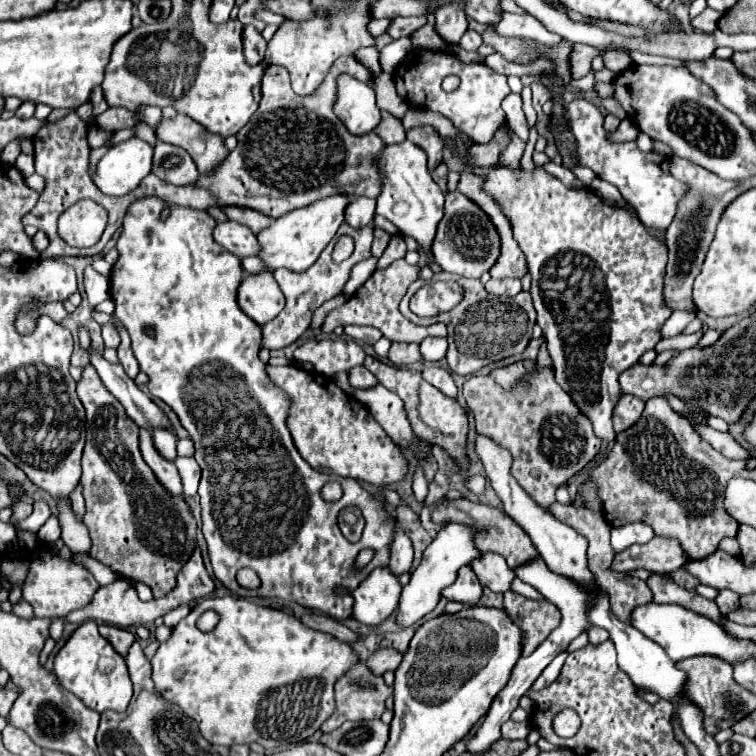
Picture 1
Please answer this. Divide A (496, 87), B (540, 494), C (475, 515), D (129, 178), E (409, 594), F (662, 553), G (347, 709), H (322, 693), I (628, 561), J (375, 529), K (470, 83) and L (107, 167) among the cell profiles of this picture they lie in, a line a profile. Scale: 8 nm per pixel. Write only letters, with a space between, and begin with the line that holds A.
A K
B
C
D L
E
F I
G
H
J

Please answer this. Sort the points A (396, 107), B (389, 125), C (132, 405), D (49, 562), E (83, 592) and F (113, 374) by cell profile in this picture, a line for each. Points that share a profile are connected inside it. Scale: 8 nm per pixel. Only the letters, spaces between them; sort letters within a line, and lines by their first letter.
A
B
C F
D E

